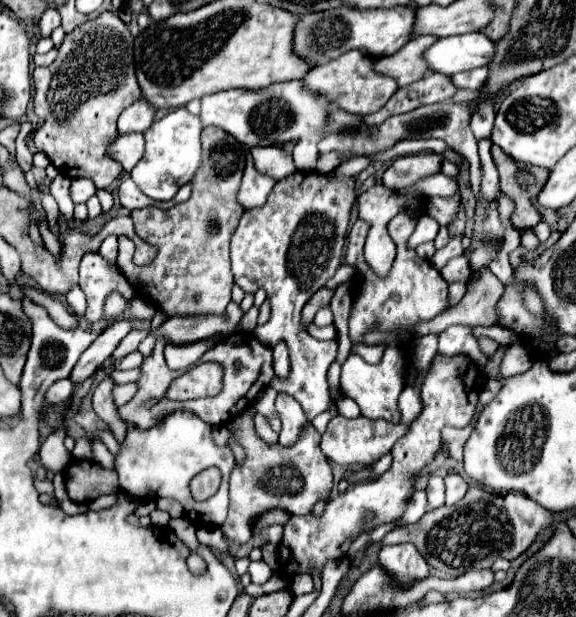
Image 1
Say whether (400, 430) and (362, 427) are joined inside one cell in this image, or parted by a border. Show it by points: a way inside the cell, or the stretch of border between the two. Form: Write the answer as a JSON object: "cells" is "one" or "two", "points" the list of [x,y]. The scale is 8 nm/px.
{"cells":"one","points":[[396,433],[367,448]]}

